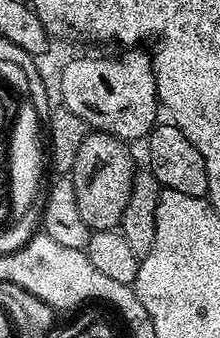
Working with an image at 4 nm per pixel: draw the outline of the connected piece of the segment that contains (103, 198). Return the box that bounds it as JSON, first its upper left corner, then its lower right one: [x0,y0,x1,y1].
[70,131,138,232]

